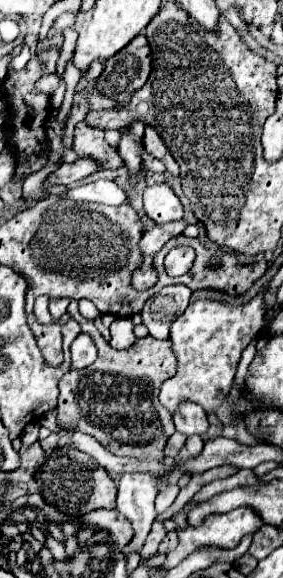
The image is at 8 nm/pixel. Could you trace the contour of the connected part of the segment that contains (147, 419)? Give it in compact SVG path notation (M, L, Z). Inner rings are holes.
M75 300L69 304L67 312L75 322L79 322L81 330L93 338L99 354L89 368L71 370L61 378L59 406L55 410L57 424L65 430L79 430L93 436L115 456L163 460L163 448L167 438L175 432L175 426L171 412L157 400L157 392L161 384L177 372L171 342L147 336L135 340L127 350L115 350L105 342L95 324L79 314Z

